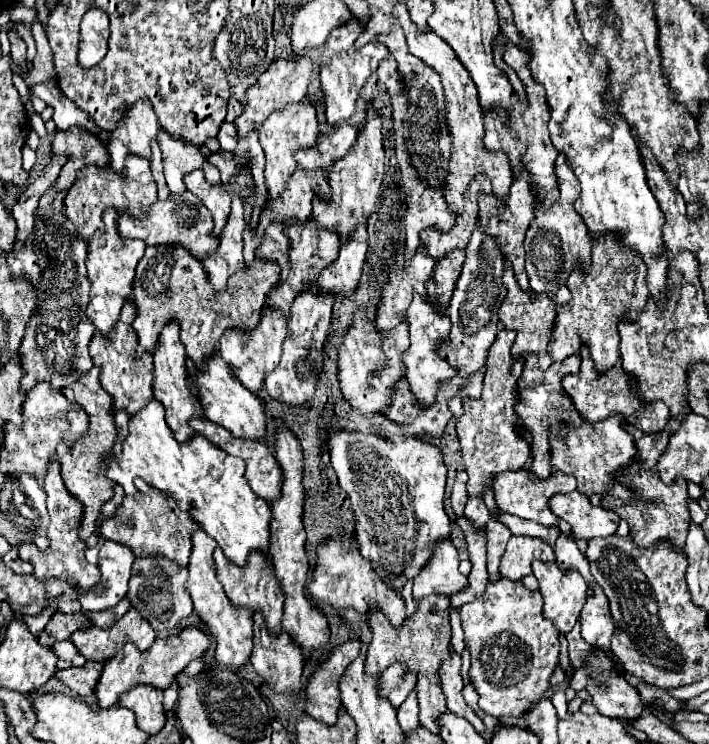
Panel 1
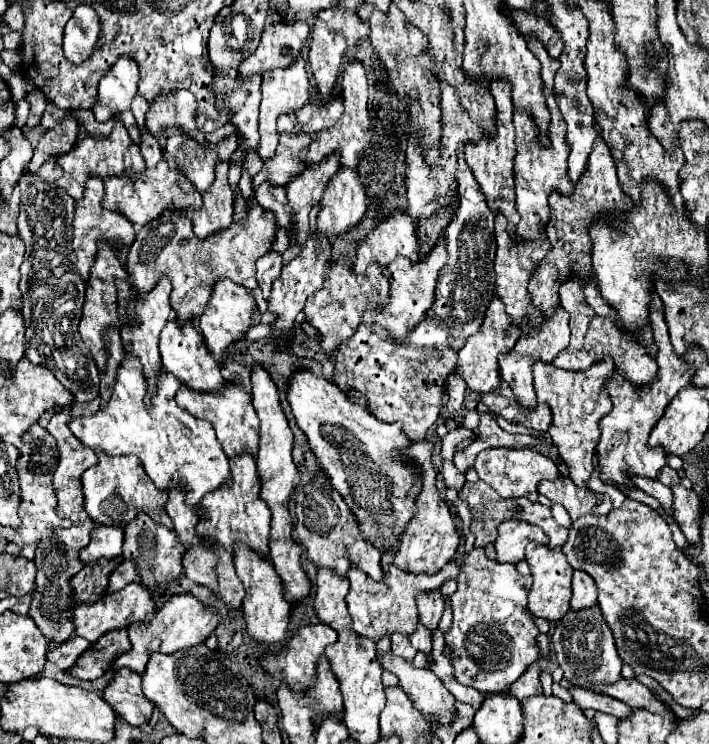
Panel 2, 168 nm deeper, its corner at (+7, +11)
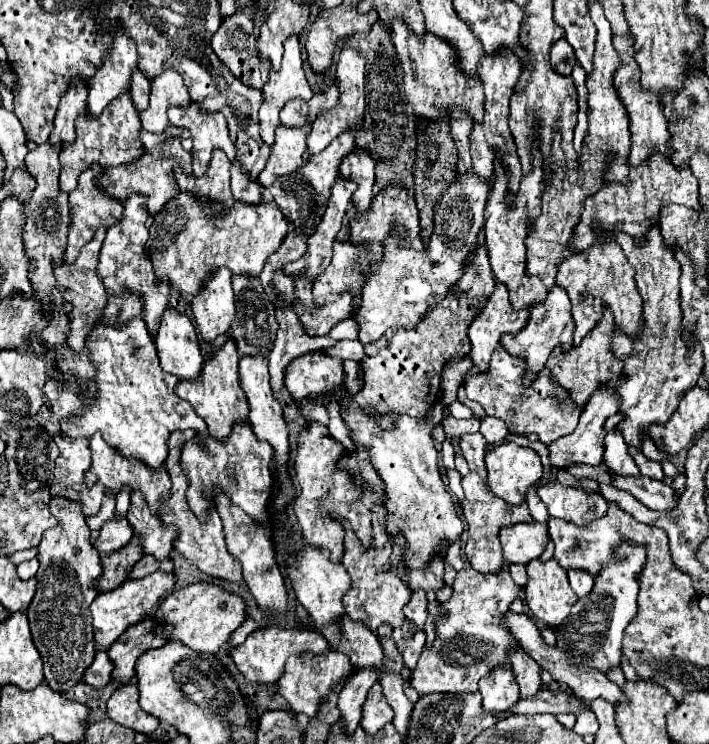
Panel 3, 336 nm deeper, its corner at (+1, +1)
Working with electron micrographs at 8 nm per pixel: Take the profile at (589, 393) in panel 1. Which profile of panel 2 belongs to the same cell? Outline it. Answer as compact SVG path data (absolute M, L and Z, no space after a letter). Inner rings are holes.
M573 276L573 280L569 280L561 286L559 296L561 296L563 310L571 316L571 320L569 320L571 344L563 352L559 352L557 358L553 360L553 364L557 364L557 368L577 372L577 370L591 368L593 364L597 364L605 356L609 356L609 358L613 358L615 368L621 374L625 374L625 378L629 378L629 382L635 388L643 388L645 384L649 384L649 380L653 380L653 376L657 376L657 362L651 356L647 356L647 352L637 344L635 336L615 328L615 312L601 298L595 278L591 282L581 282L581 280L577 280L577 276Z

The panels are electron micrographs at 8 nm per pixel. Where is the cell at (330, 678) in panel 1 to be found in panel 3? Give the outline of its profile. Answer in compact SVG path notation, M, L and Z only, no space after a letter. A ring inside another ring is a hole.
M267 626L267 628L259 628L255 632L251 632L247 636L247 640L235 648L229 650L231 660L235 662L237 670L251 682L261 682L261 684L275 684L281 674L283 674L283 666L285 660L293 654L305 654L305 652L313 652L313 654L321 654L325 652L327 640L325 636L321 636L321 632L313 632L313 630L295 630L295 628L279 628L279 626Z

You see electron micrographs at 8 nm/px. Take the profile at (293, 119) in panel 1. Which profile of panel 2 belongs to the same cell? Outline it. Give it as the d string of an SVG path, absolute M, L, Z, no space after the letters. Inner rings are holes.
M299 58L295 60L289 68L283 70L273 70L269 74L265 74L263 84L261 84L261 108L259 108L259 134L261 134L261 142L259 142L259 156L263 160L273 158L277 144L279 144L279 134L277 134L277 116L281 116L281 112L297 112L297 108L303 108L305 102L309 100L309 76L305 70L305 60Z

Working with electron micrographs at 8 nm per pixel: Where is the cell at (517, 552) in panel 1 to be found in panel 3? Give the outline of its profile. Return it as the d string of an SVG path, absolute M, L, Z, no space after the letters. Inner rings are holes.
M519 522L513 526L503 526L499 530L499 540L503 548L505 564L527 564L541 556L549 536L547 524L543 522Z

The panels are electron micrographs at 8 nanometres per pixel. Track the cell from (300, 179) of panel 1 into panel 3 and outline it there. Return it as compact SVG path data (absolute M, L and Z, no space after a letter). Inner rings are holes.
M279 126L275 130L275 142L271 146L271 154L267 158L267 164L263 172L259 174L261 186L271 186L279 176L299 170L309 154L307 154L307 134L311 126L299 126L299 128L287 128Z

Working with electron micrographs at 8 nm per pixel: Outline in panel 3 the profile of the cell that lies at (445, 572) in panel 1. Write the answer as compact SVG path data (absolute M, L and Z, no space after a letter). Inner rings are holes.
M353 396L341 408L343 422L347 424L353 442L367 448L369 462L381 478L385 490L387 530L389 534L401 532L407 540L405 550L401 546L393 546L393 558L401 560L409 568L425 568L431 556L439 554L441 538L451 544L463 532L463 522L459 518L455 500L447 492L437 470L437 450L431 438L431 430L433 426L441 424L443 412L445 404L435 402L427 422L415 422L415 418L407 418L407 414L391 414L387 406L375 406L375 412L367 414ZM383 416L389 416L393 424L389 430L381 428L379 424L379 418Z

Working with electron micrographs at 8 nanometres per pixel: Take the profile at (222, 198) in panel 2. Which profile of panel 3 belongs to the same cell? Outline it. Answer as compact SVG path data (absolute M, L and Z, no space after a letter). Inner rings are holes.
M213 150L211 164L207 166L207 174L203 174L203 178L193 178L193 174L175 174L175 180L179 190L187 190L199 198L209 198L211 202L223 202L231 208L235 198L229 186L229 170L231 162L223 150Z

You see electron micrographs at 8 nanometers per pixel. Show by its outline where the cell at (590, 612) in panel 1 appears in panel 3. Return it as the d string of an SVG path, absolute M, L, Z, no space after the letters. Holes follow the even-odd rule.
M569 570L567 578L569 578L569 584L571 584L573 592L575 592L579 598L587 596L587 594L591 592L591 588L593 588L593 578L591 578L591 574L587 574L585 570Z

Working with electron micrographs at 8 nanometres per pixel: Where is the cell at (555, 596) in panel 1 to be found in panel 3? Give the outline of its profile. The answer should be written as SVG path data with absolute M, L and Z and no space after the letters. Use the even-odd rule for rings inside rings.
M553 558L549 562L531 560L527 564L527 584L523 592L527 608L535 620L545 626L559 626L577 602L577 596L567 580L567 570Z

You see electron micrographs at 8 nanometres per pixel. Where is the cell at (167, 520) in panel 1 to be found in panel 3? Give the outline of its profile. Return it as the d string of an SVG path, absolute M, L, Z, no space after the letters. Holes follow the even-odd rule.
M101 434L91 436L89 448L91 448L91 466L85 472L85 484L87 486L93 486L95 482L103 482L107 494L117 494L123 488L123 484L129 484L133 490L139 488L149 502L149 508L157 514L159 502L163 498L167 498L171 492L171 480L169 480L165 466L161 466L159 470L151 470L151 466L143 466L143 462L135 462L133 458L123 458L119 454L119 450L115 450L113 446L107 446L107 442L103 440Z

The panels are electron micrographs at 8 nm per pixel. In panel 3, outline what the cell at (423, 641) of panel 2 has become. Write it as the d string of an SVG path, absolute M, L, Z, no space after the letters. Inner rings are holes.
M413 590L411 594L411 602L403 608L407 620L411 620L417 628L425 626L425 618L427 618L427 598L423 590Z

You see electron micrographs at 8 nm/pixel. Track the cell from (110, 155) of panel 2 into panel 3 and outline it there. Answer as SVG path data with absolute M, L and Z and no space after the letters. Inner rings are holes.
M121 94L121 98L115 98L107 110L99 118L91 118L89 114L81 114L75 122L77 138L73 144L65 144L59 152L59 164L61 164L61 176L59 176L59 186L63 192L71 192L77 188L77 178L79 174L93 166L119 166L123 162L133 162L143 154L143 144L141 144L141 122L139 122L139 112L131 100L131 94Z

